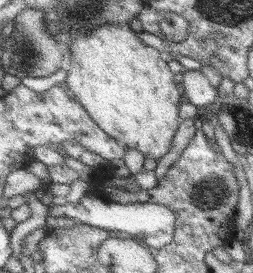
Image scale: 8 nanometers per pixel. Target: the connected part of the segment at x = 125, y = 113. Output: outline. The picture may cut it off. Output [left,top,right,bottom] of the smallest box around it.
[67,24,182,160]

